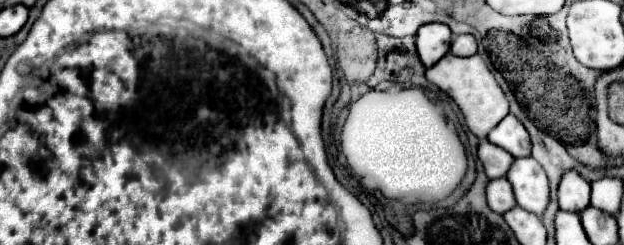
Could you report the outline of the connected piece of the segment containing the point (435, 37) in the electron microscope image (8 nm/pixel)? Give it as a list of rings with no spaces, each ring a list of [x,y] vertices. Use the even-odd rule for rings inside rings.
[[[427,23],[417,31],[417,53],[425,67],[435,65],[451,45],[451,29],[443,23]]]

